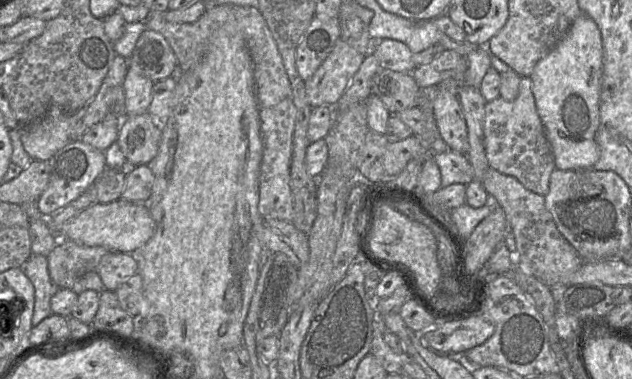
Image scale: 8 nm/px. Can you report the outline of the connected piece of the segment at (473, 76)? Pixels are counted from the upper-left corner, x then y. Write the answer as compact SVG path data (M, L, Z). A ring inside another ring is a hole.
M488 43L480 45L480 48L472 50L466 56L468 70L466 72L465 84L479 88L487 71L493 67L499 73L512 70L498 57L491 55L488 51Z

